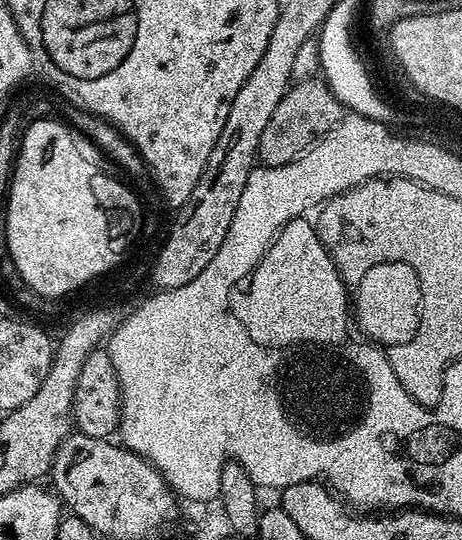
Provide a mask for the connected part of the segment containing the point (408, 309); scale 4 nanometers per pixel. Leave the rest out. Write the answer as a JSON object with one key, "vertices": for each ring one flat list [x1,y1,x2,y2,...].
{"vertices":[[385,261,366,270,352,293,352,313,358,316,358,325,371,342,383,346,386,341,406,341,410,333,414,333,414,325,418,325,418,285,414,285,414,277,406,273,400,261]]}

